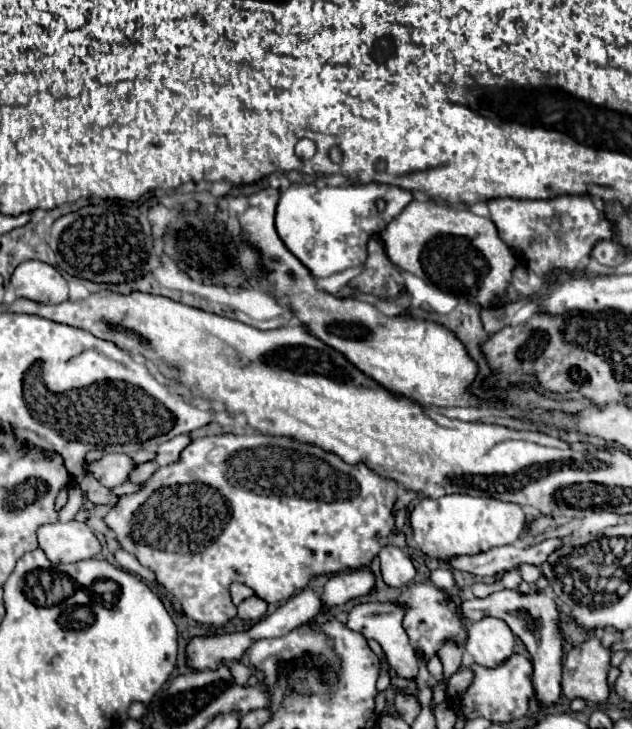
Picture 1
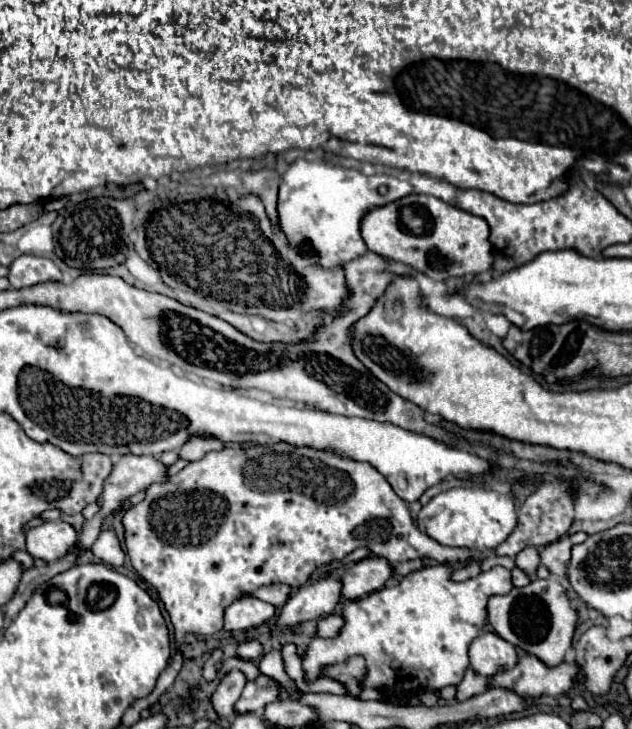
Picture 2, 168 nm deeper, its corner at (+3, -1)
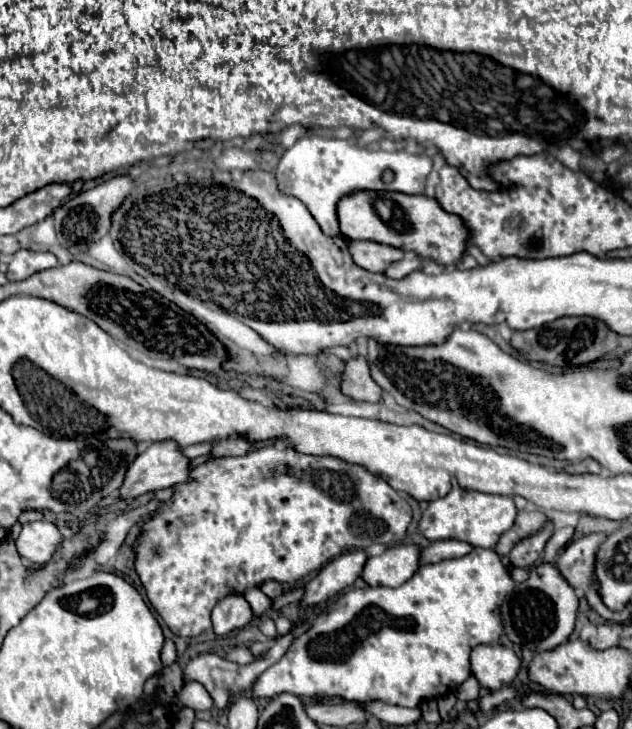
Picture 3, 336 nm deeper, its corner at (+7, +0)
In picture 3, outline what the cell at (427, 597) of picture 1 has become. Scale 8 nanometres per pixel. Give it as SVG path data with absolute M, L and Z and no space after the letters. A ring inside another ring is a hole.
M475 548L471 554L467 556L461 556L461 558L453 558L453 560L441 560L437 564L425 564L417 570L417 574L405 582L403 586L399 588L387 588L387 586L363 586L363 588L353 588L349 590L347 594L341 594L335 602L331 602L313 622L311 622L311 628L297 636L289 650L285 652L285 656L273 664L269 670L265 670L255 686L253 686L253 692L261 698L273 698L281 692L291 692L295 696L321 696L321 698L333 698L333 696L339 696L347 702L355 702L355 704L367 704L367 702L373 702L373 700L381 700L385 704L395 704L395 706L403 706L403 708L415 708L419 706L423 700L433 700L433 698L439 698L447 692L455 692L469 676L471 676L471 662L469 662L469 654L475 646L479 644L497 644L499 636L503 634L503 618L501 618L501 604L507 596L507 592L511 592L515 586L513 578L511 578L511 572L509 568L503 570L503 564L501 564L501 558L499 554L493 550L493 548Z

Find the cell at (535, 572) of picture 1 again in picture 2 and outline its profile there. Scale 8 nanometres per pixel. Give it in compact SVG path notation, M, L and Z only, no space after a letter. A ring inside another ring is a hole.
M527 547L527 549L519 551L519 555L515 557L515 563L529 577L535 577L535 571L537 571L537 565L539 565L539 553L537 553L537 549L535 547Z

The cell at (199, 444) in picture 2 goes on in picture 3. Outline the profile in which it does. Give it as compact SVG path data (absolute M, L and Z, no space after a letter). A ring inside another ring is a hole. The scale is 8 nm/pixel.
M233 434L231 438L221 440L219 444L215 444L211 456L217 456L217 458L223 458L223 456L243 456L243 454L247 454L251 450L251 446L253 444L249 440L245 440L239 434Z

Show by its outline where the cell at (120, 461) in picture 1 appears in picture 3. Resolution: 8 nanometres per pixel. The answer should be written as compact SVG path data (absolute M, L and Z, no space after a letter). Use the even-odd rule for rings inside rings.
M163 440L163 442L155 442L151 444L147 450L143 450L139 454L139 458L129 466L127 470L127 478L119 490L119 494L123 498L137 498L141 494L147 492L155 492L161 488L173 488L175 484L183 484L183 482L191 482L191 458L183 456L181 446L175 440Z

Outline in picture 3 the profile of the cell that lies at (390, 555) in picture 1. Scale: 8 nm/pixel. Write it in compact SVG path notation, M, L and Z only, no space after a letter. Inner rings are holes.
M439 540L423 548L421 552L421 564L435 564L445 558L461 558L473 550L471 544L461 540Z

